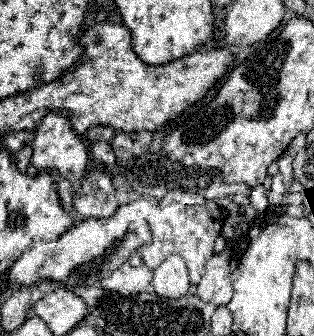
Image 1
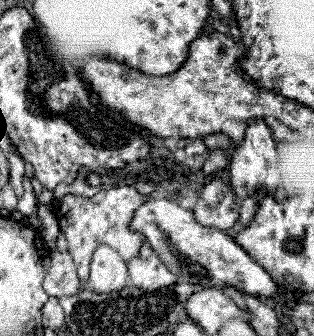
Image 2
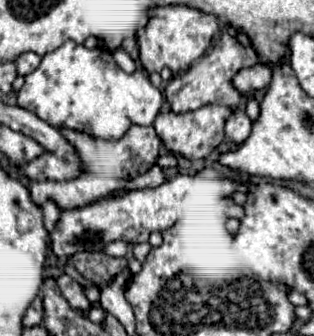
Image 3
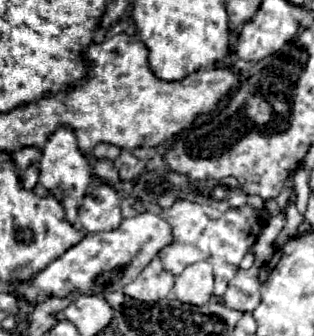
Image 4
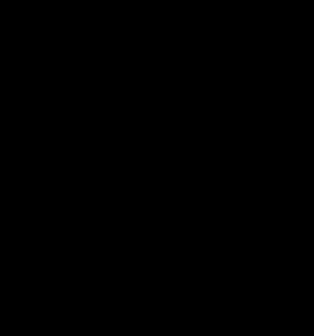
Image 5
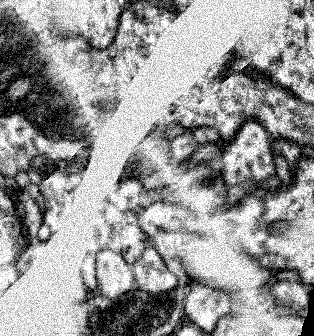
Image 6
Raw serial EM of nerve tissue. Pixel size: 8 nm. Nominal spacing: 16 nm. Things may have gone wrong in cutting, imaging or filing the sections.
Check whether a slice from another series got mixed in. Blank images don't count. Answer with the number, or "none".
3

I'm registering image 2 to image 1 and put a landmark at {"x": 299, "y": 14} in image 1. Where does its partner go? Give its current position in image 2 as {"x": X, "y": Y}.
{"x": 17, "y": 6}

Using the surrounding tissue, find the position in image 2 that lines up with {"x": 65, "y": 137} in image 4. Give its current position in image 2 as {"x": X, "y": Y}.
{"x": 255, "y": 130}

